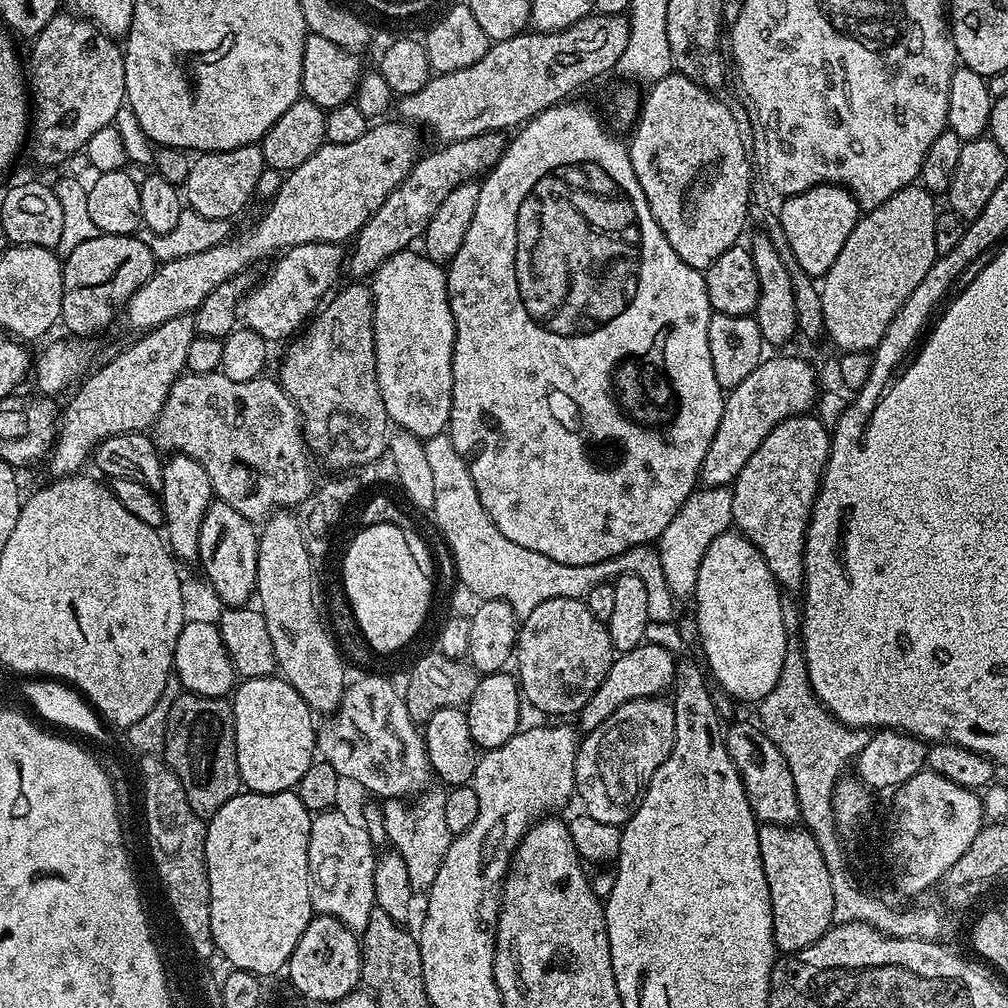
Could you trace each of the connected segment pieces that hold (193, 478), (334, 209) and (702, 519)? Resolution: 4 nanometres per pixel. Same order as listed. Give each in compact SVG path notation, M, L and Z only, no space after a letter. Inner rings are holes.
M169 455L163 465L158 495L160 505L164 507L166 543L177 561L199 561L202 518L206 518L206 510L214 503L214 482L210 474L206 474L206 470L202 470L202 466L189 456Z
M407 122L384 123L373 123L368 132L354 142L325 142L317 152L310 154L310 158L306 158L302 166L298 166L281 179L280 189L271 197L269 204L272 205L269 206L268 213L240 241L232 238L210 250L202 250L202 254L190 254L187 258L163 261L153 272L152 277L128 299L126 316L128 312L129 326L149 330L164 322L170 322L178 315L195 313L197 306L206 298L206 294L210 294L210 290L222 286L222 282L234 278L239 272L248 272L251 264L266 259L275 248L287 250L296 244L310 242L340 244L345 242L344 240L351 241L360 227L374 214L374 210L378 210L378 206L382 206L382 202L386 202L386 198L390 198L395 188L408 177L422 152L419 136L421 133L413 125Z
M697 487L695 492L686 498L682 510L670 518L670 526L662 530L658 541L658 551L662 562L663 577L666 585L676 598L691 597L698 582L698 566L702 566L702 558L706 558L706 550L710 550L710 542L718 538L718 534L729 531L733 527L734 498L731 487L706 488Z

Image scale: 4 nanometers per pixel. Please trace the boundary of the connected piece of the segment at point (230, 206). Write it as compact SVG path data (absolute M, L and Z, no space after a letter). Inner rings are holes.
M247 144L225 152L206 152L197 155L192 160L188 181L182 185L187 207L202 214L202 218L236 218L236 215L251 202L252 196L257 195L256 187L265 167L264 149L260 144Z

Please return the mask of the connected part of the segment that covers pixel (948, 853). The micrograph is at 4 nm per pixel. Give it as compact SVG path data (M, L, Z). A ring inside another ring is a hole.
M918 772L901 788L900 800L894 801L892 864L900 868L902 893L907 897L916 896L945 879L950 866L966 854L970 842L984 827L986 817L979 791L958 786L937 772Z

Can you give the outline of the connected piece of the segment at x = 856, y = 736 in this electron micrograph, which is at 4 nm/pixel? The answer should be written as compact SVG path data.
M796 646L789 647L782 662L782 674L778 674L774 690L770 690L770 694L759 701L758 708L759 727L763 728L770 742L774 742L778 750L782 750L782 756L786 758L793 775L803 825L811 833L824 832L824 828L835 828L833 790L846 770L846 764L849 765L863 749L865 737L833 718L824 709L810 686L803 651Z

